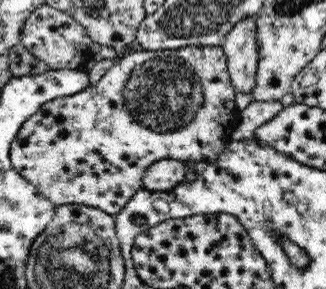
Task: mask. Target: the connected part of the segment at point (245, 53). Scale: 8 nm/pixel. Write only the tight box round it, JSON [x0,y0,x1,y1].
[223,17,260,94]

